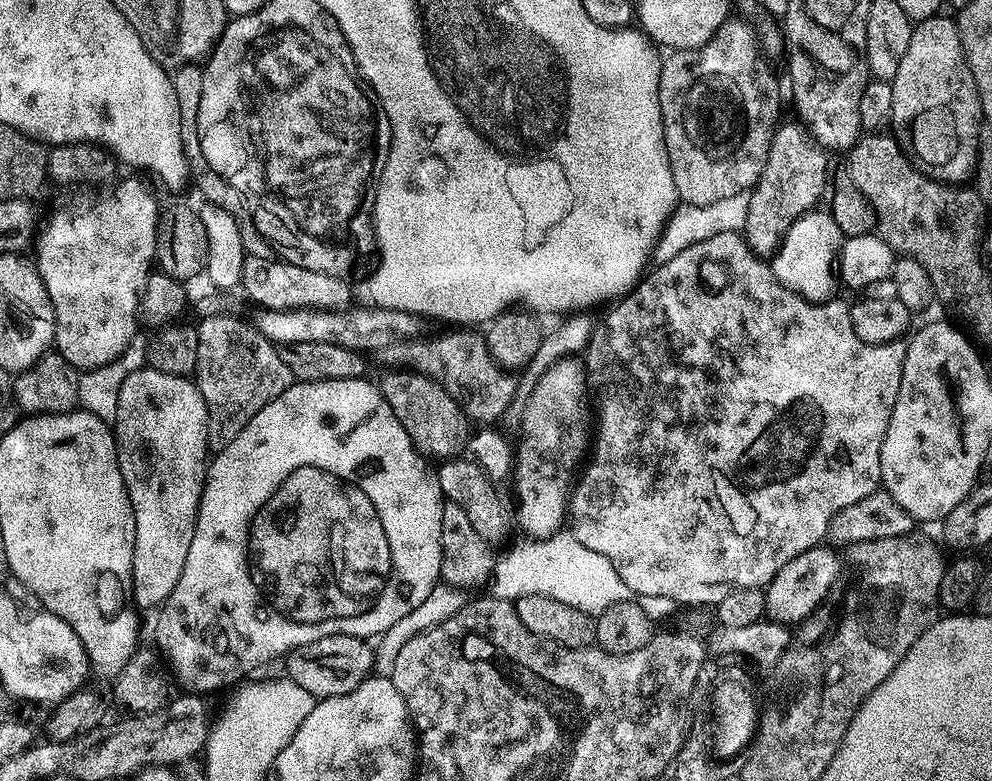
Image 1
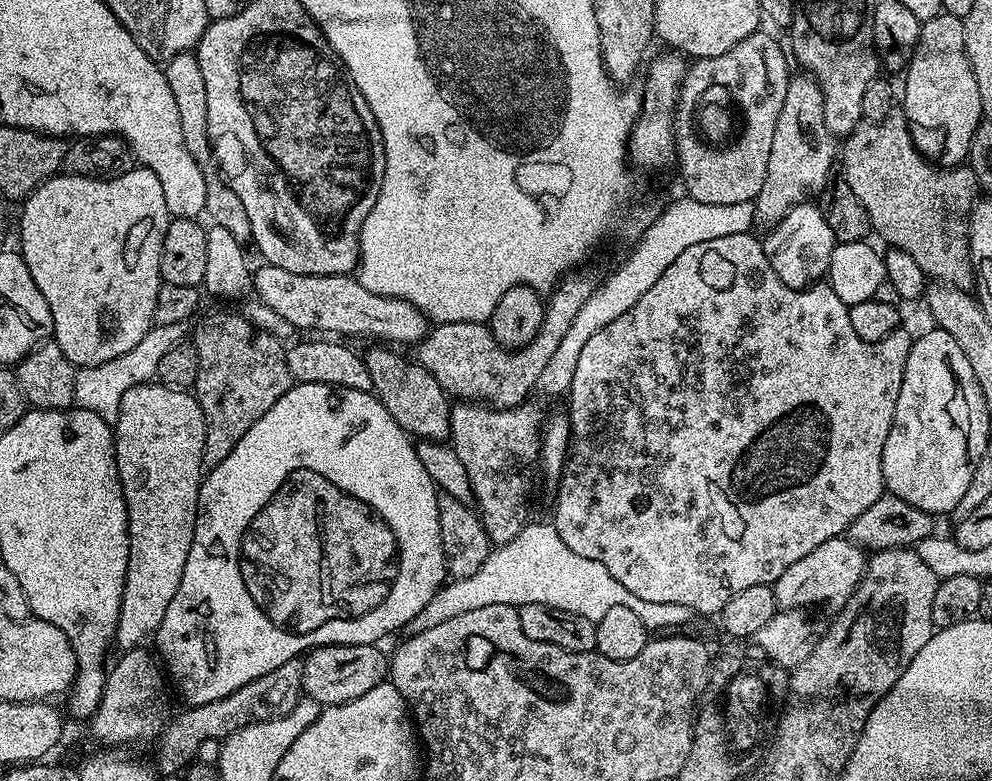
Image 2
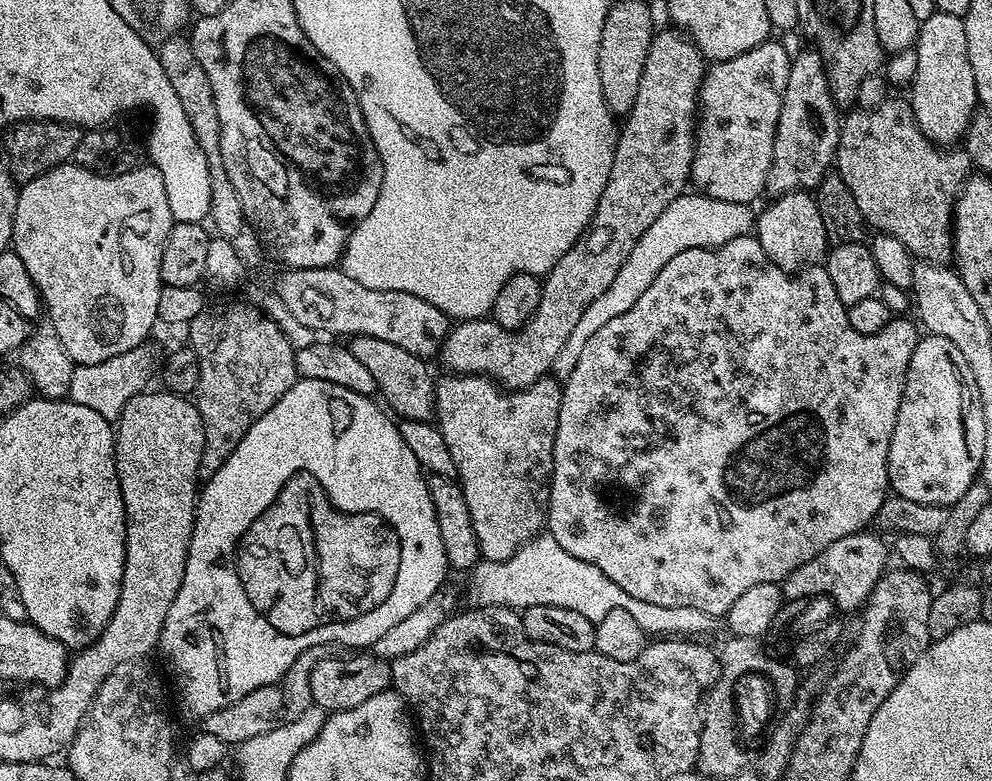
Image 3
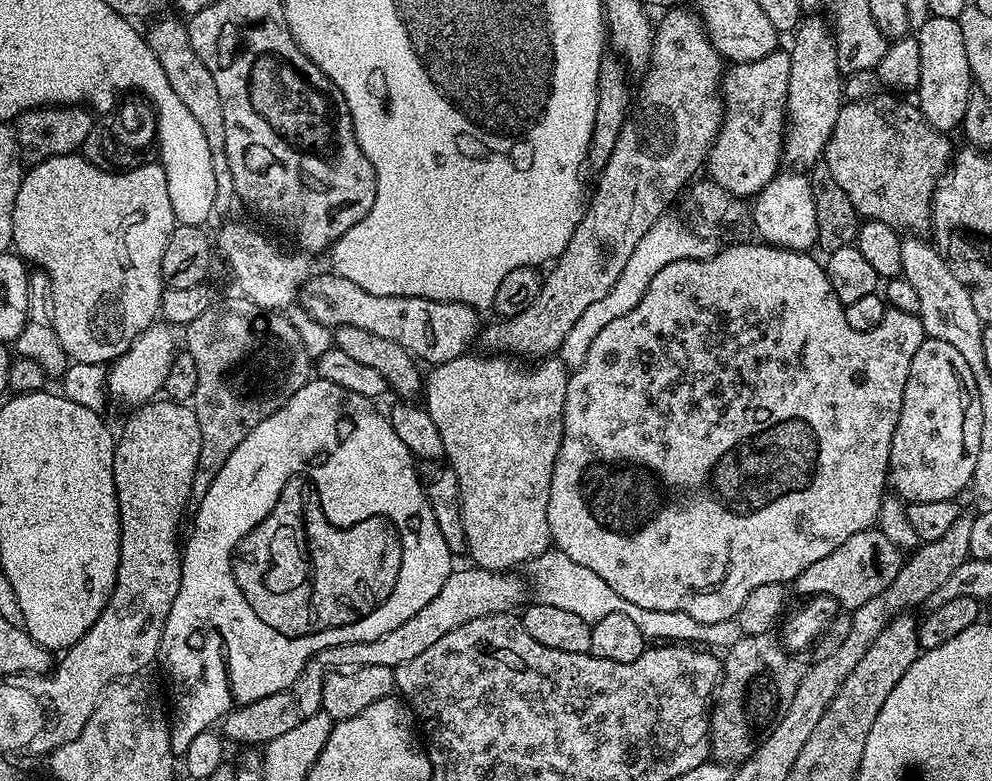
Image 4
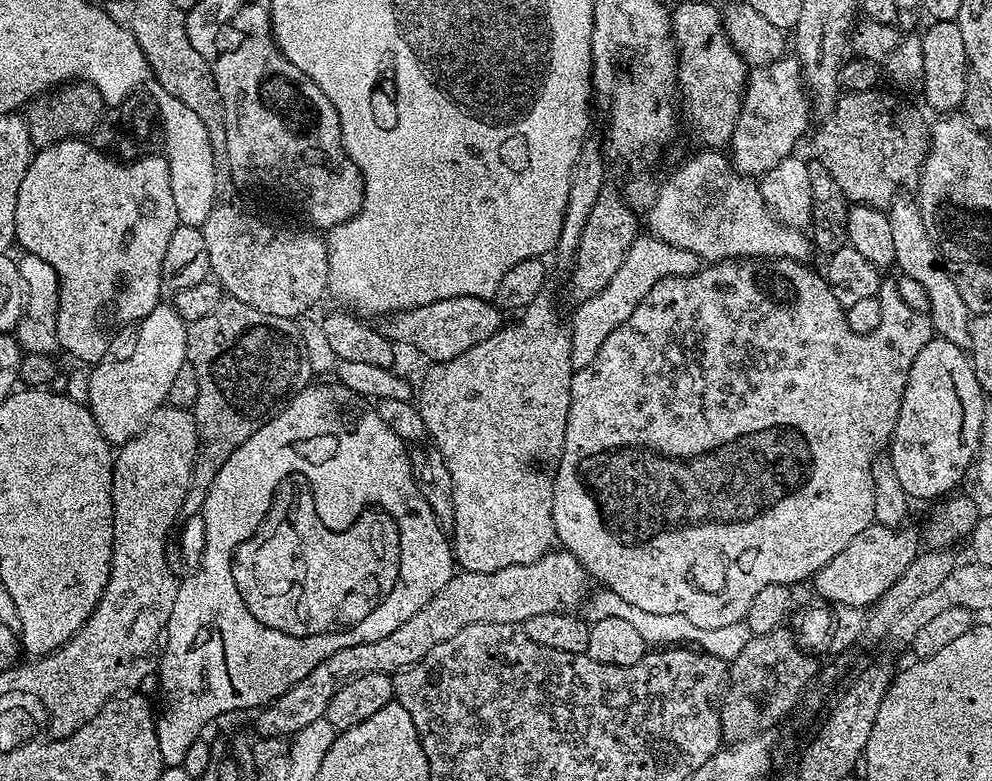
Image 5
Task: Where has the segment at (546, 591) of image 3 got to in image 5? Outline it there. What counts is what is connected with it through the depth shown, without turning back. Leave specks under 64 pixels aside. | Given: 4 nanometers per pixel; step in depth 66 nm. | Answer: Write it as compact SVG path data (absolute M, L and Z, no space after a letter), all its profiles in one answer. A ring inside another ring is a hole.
M607 590L599 591L591 593L590 599L583 605L583 615L592 622L602 618L623 618L625 622L630 622L637 628L638 634L642 634L649 646L695 646L699 651L709 652L711 656L731 662L742 652L742 646L746 646L746 642L750 642L753 635L750 626L744 620L734 622L734 626L722 626L718 630L702 630L702 626L694 626L694 622L682 618L682 614L649 614L638 606L630 606L630 602L622 602L618 594Z

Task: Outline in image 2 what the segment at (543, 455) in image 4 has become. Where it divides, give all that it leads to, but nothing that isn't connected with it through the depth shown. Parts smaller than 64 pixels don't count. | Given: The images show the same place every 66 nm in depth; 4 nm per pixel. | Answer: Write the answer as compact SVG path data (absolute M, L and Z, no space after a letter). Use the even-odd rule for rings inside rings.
M456 402L451 405L452 413L450 414L450 443L452 449L462 458L462 466L466 466L466 474L470 474L470 486L472 487L472 498L475 507L478 509L480 521L484 524L484 529L488 535L489 541L493 545L499 546L509 544L509 542L524 529L524 525L529 523L528 503L532 500L532 472L537 471L538 461L540 458L540 437L542 435L542 425L546 419L545 413L540 413L540 408L533 402L525 402L514 406L513 408L494 408L479 402Z

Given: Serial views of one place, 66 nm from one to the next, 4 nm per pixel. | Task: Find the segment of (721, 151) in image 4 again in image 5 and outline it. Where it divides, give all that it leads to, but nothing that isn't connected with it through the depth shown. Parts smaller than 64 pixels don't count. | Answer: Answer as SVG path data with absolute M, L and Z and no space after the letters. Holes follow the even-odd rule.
M785 55L784 59L778 62L770 62L766 66L761 68L752 68L748 73L748 83L744 85L744 98L740 102L740 113L738 114L738 122L734 126L734 134L730 141L730 163L741 176L747 176L749 178L759 178L764 175L765 172L774 170L774 166L778 166L778 162L782 162L786 157L793 155L797 151L796 143L804 136L804 131L808 128L808 108L810 112L810 100L806 95L806 89L804 87L804 77L800 74L800 64L796 60L795 55Z

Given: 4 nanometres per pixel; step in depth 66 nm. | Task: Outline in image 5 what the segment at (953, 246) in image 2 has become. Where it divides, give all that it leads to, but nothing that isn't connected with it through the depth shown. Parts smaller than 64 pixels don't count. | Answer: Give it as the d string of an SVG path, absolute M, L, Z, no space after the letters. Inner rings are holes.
M869 90L866 92L847 92L837 99L831 112L823 117L820 129L812 140L815 159L830 170L830 178L838 182L842 194L852 204L869 204L872 208L887 209L897 195L899 184L908 184L917 179L920 168L928 153L930 124L912 104L891 96L888 92Z

